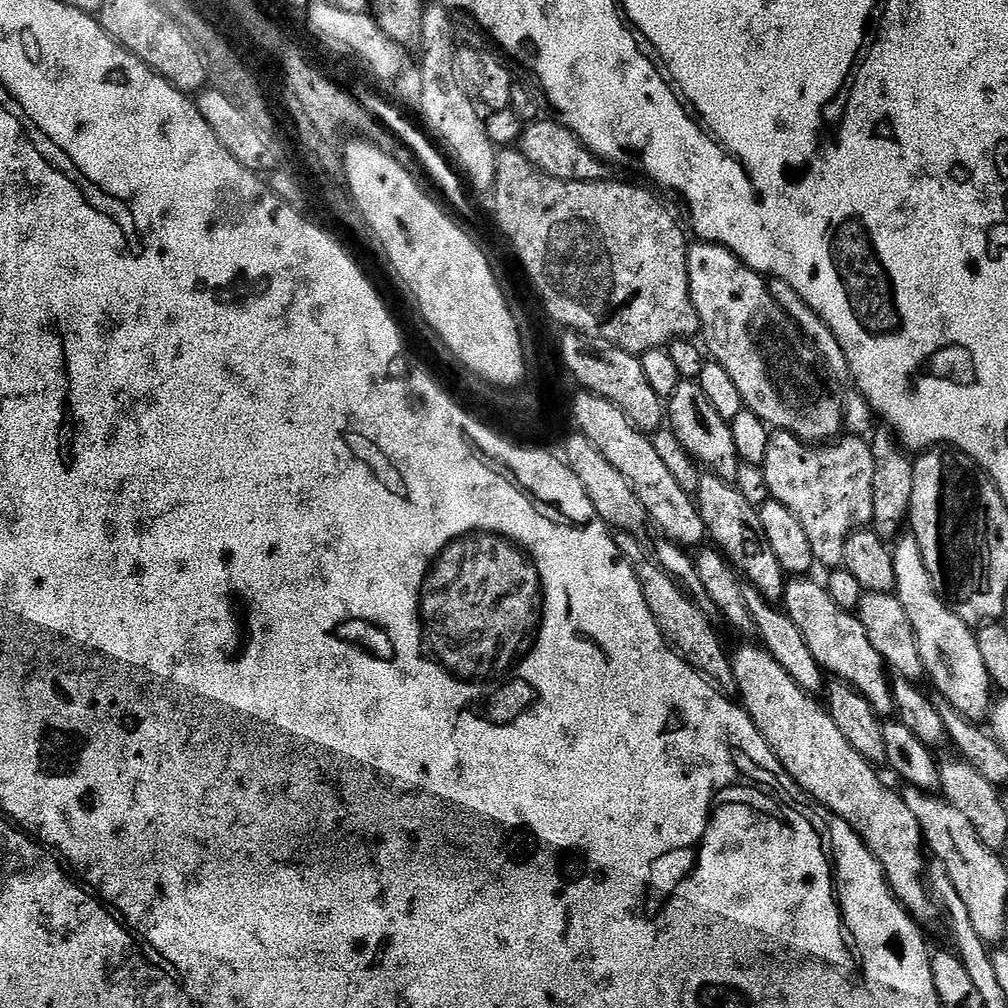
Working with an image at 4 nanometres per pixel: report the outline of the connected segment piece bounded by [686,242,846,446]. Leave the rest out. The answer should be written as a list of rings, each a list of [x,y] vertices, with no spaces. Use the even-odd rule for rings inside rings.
[[[707,242],[695,243],[687,245],[686,263],[688,298],[696,311],[696,319],[700,321],[699,335],[704,336],[702,344],[707,355],[726,366],[730,378],[734,378],[745,409],[758,414],[769,429],[788,432],[804,444],[819,446],[837,439],[844,428],[845,401],[836,397],[815,347],[770,294],[768,280],[753,268],[747,268],[728,248]]]

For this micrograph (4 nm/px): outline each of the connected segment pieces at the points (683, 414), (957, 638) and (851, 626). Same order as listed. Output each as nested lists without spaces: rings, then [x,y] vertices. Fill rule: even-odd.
[[[681,380],[672,396],[667,397],[666,420],[673,434],[678,438],[678,442],[682,442],[682,446],[688,451],[688,455],[696,461],[701,469],[707,470],[711,475],[722,478],[723,480],[729,482],[735,481],[742,461],[738,450],[734,446],[732,425],[729,421],[722,418],[722,414],[718,414],[718,410],[714,410],[714,406],[710,406],[710,401],[706,399],[706,394],[702,390],[700,383],[694,380]]]
[[[904,534],[895,541],[892,548],[892,573],[896,579],[895,596],[902,602],[902,610],[906,610],[906,618],[910,618],[910,626],[914,626],[914,638],[918,642],[918,654],[922,654],[924,671],[927,679],[941,692],[943,703],[954,706],[968,720],[984,722],[989,719],[990,709],[994,703],[994,685],[986,670],[986,662],[982,662],[982,654],[978,651],[975,631],[958,618],[944,605],[944,599],[934,590],[934,582],[930,578],[930,570],[926,570],[926,562],[922,558],[922,550],[915,536]]]
[[[792,578],[785,583],[782,607],[784,613],[798,626],[802,638],[806,638],[806,646],[810,646],[810,654],[829,677],[844,681],[856,688],[876,711],[877,717],[888,718],[893,715],[894,705],[890,680],[884,677],[886,665],[870,646],[870,638],[866,638],[866,626],[862,626],[860,617],[855,612],[842,610],[834,598],[830,598],[827,587],[813,578]]]

